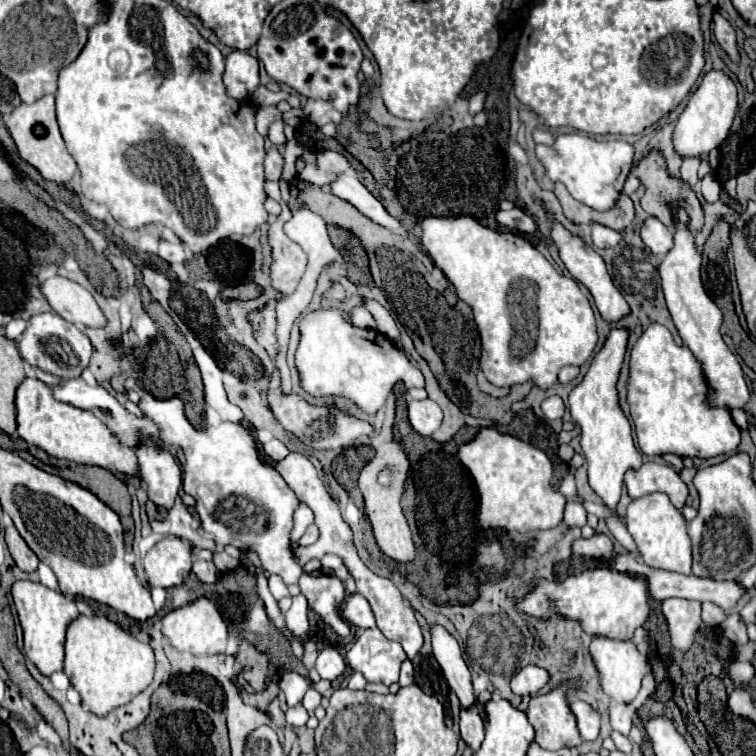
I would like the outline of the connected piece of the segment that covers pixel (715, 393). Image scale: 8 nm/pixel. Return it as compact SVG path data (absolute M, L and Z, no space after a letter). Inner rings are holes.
M674 208L674 226L676 226L674 248L666 254L666 258L658 268L662 290L664 290L674 326L678 328L684 344L690 348L690 352L696 356L696 360L702 366L704 380L710 390L706 404L710 408L728 408L728 410L744 408L744 404L750 398L750 390L744 380L740 362L722 340L722 334L720 334L722 312L704 292L702 278L700 278L700 254L694 244L694 232L688 228L688 216L682 208Z

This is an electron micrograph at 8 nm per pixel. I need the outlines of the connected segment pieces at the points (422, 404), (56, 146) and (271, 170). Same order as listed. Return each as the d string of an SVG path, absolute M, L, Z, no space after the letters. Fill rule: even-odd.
M426 398L426 400L412 400L408 404L408 418L410 418L412 428L418 434L430 436L442 424L442 410L430 398Z
M46 94L42 96L40 100L36 100L34 104L20 104L18 108L12 110L8 122L6 122L16 146L18 146L18 152L20 152L20 158L26 160L28 164L32 164L46 180L52 180L52 182L58 182L58 184L64 184L68 182L74 172L76 172L76 162L74 158L68 154L66 146L64 146L64 140L62 140L62 134L58 130L58 124L56 124L56 114L54 114L54 94ZM36 126L42 126L42 136L34 134L34 128Z
M276 146L268 150L264 168L266 168L266 180L280 180L280 174L284 168L284 156Z

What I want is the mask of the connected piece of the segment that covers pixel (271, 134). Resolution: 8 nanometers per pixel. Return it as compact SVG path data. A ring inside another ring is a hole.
M278 118L270 124L268 128L268 138L276 144L276 146L284 146L286 144L286 138L284 138L284 120Z

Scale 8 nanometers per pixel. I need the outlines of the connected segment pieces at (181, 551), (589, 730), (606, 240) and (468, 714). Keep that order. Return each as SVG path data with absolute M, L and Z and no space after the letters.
M176 536L162 538L144 558L150 586L172 588L184 582L192 570L192 548Z
M572 700L572 712L578 720L578 730L580 730L580 736L582 740L596 740L598 738L598 732L600 732L600 716L598 712L582 702L582 700Z
M592 224L592 244L594 248L614 248L620 242L620 232L606 228L602 224Z
M478 706L460 712L460 736L472 750L480 748L484 740L484 724L478 716Z

